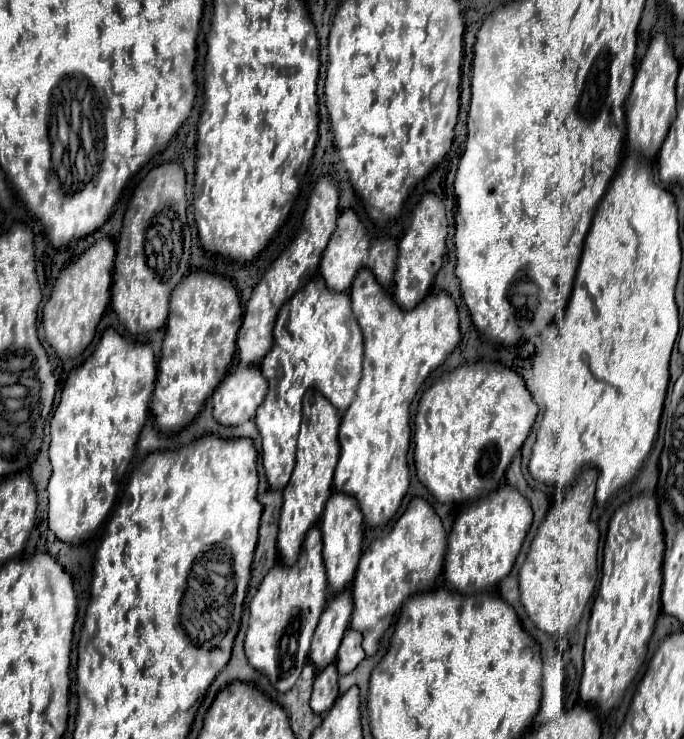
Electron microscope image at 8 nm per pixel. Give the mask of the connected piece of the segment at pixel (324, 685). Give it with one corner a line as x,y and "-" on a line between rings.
329,664
325,670
321,670
315,678
313,684
313,696
311,696
311,710
315,714
325,714
329,710
329,706
333,706
333,702
337,700
339,692
337,692
337,668
335,664

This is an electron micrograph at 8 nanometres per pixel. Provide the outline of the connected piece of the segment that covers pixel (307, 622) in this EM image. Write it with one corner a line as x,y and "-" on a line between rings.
313,526
303,542
297,564
277,564
263,578
249,610
249,630
245,636
245,654
249,666
265,674
279,692
287,692
309,662
309,644
319,616
327,604
327,574
323,566
321,532

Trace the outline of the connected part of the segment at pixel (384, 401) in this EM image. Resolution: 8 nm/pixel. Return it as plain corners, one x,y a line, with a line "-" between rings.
367,268
359,270
349,294
353,316
357,318
365,338
363,374
357,398
341,420
341,456
333,486
337,492
351,494
357,500
367,528
379,528
397,514
401,500
407,494
407,452
411,442
409,408
425,378
457,348
461,340
459,314
447,292
429,294
413,310
399,308

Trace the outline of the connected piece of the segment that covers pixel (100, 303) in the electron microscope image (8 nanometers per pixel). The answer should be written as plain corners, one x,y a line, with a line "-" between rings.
109,238
95,242
81,258
65,266
53,286
51,298
43,310
43,328
49,346
59,358
77,358
95,338
97,324
111,300
115,244

